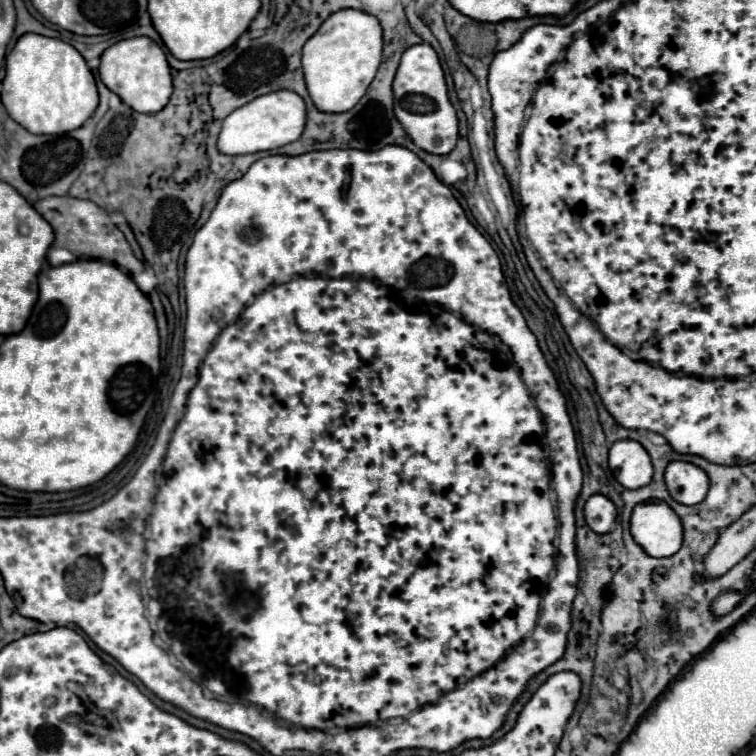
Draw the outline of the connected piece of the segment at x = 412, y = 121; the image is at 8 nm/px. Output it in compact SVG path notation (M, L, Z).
M413 45L403 53L393 81L393 93L395 117L419 149L433 155L447 155L455 149L459 139L459 119L447 93L445 73L441 69L439 57L431 45Z

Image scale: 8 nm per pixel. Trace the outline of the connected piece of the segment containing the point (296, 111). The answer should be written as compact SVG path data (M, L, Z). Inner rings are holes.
M275 91L253 99L249 105L235 109L225 121L219 133L217 147L225 155L243 155L243 153L257 153L257 151L271 151L291 141L297 141L305 129L307 121L307 107L301 95L295 91Z

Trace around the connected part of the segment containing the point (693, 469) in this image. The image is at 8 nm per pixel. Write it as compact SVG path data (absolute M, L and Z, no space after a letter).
M671 461L665 469L665 483L671 497L683 505L697 505L709 491L707 473L687 461Z

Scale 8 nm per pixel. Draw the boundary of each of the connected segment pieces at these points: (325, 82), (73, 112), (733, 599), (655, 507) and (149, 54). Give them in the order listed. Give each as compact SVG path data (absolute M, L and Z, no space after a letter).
M341 9L329 15L303 47L307 91L319 111L343 113L357 105L371 85L383 53L383 29L375 15L359 9Z
M25 33L5 59L1 101L7 113L29 133L57 135L79 129L97 109L99 93L95 79L79 51L59 39Z
M721 593L721 595L713 601L711 611L713 611L715 615L725 615L725 613L729 613L739 601L741 601L741 595L739 595L739 593Z
M647 501L633 509L631 533L651 557L669 557L681 549L683 525L665 501Z
M133 37L133 39L123 39L105 49L101 55L101 65L99 65L99 77L111 89L121 97L123 103L127 103L133 111L137 113L157 113L161 111L171 93L171 67L165 59L163 49L149 37Z

